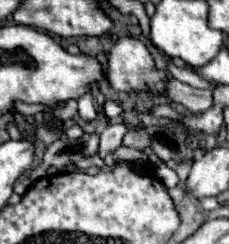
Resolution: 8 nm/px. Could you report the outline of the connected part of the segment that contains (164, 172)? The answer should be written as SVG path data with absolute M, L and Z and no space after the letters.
M162 163L156 169L156 177L158 177L167 188L175 187L179 181L177 173L165 163Z

